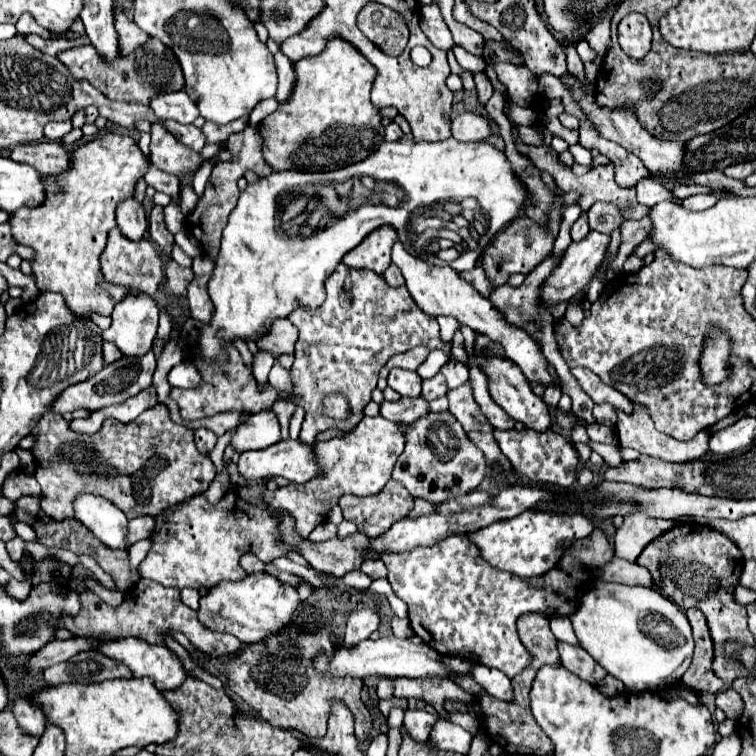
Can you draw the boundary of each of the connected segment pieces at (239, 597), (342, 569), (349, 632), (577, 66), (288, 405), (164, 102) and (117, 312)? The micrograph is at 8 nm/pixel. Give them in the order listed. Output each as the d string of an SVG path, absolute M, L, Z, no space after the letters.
M265 572L247 574L239 582L221 580L205 596L201 596L201 604L197 610L197 616L205 628L213 632L233 634L243 644L253 644L265 638L269 632L279 632L283 626L291 622L291 614L295 612L299 604L299 594L295 588L289 588L287 584L279 582L273 576L267 576Z
M285 518L281 522L281 534L289 544L295 544L299 554L321 572L329 572L337 578L345 576L351 570L359 570L365 562L365 556L369 554L369 538L363 536L363 532L355 532L353 536L347 536L347 540L327 540L321 544L313 544L309 540L299 540L293 532L293 520Z
M375 608L371 610L359 610L349 616L347 628L345 628L345 638L343 644L353 648L353 644L359 644L361 640L367 640L371 632L379 628L379 614Z
M579 38L573 44L567 46L567 72L573 74L573 76L577 76L577 78L583 78L583 62L577 56L577 50L575 50L577 42L579 42Z
M279 400L273 406L273 412L275 412L275 416L277 416L279 424L281 424L281 440L289 438L289 430L287 428L289 428L289 418L291 418L291 414L293 414L295 408L297 406L293 402L289 402L289 400Z
M185 90L155 96L149 106L153 108L155 116L159 116L163 120L171 118L181 124L193 124L193 120L199 116L197 106L193 104L193 100L189 100Z
M131 290L127 298L115 304L113 324L103 332L103 338L113 342L127 356L143 356L153 346L157 318L157 302L151 296Z

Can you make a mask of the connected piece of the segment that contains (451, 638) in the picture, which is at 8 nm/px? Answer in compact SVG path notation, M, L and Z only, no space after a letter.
M467 534L447 536L427 548L413 548L405 552L381 552L381 560L387 566L387 580L393 592L409 606L409 622L413 632L443 656L465 656L477 664L497 668L509 678L515 678L531 664L531 652L521 644L517 634L517 618L523 614L545 614L546 617L571 616L581 596L593 586L597 570L583 566L573 556L563 556L555 568L543 574L543 586L535 588L529 580L523 580L511 572L501 572L485 564L479 548L469 540Z

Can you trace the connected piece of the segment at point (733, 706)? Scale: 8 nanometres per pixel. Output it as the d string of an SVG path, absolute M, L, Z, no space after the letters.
M723 690L717 694L717 708L721 708L727 718L737 720L743 712L743 700L735 690Z

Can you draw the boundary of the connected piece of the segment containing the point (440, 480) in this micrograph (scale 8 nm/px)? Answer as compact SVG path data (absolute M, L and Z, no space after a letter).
M429 412L407 426L407 442L403 454L397 458L393 468L393 480L401 482L413 498L427 502L441 502L475 490L487 474L483 452L465 436L461 424L451 412Z

